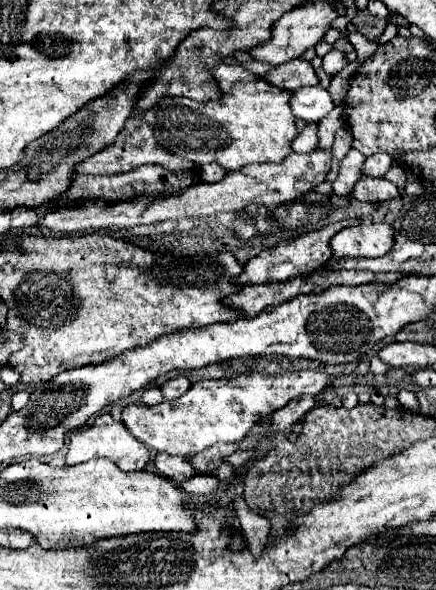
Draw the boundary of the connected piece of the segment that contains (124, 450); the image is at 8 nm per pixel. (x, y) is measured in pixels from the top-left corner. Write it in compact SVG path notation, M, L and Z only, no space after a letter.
M109 414L97 416L93 424L89 424L85 430L71 434L69 438L69 452L65 456L67 464L81 464L85 460L91 458L109 458L113 460L123 472L135 472L135 470L143 470L145 464L151 458L151 452L137 440L131 436L131 432L127 432L127 428L121 422L113 422Z

